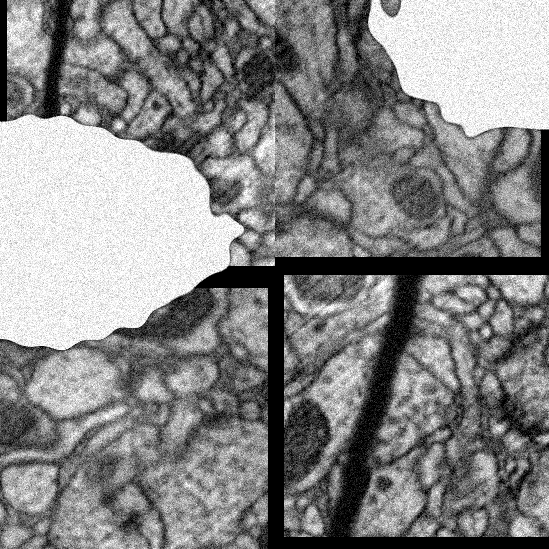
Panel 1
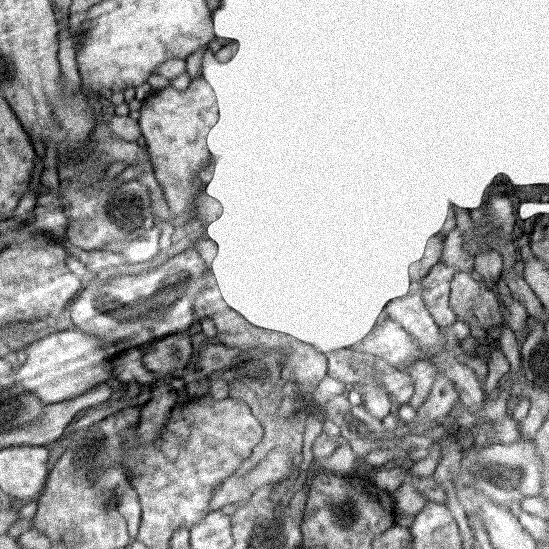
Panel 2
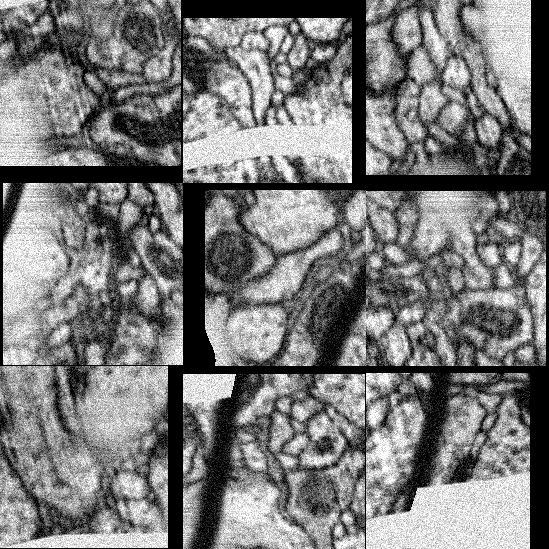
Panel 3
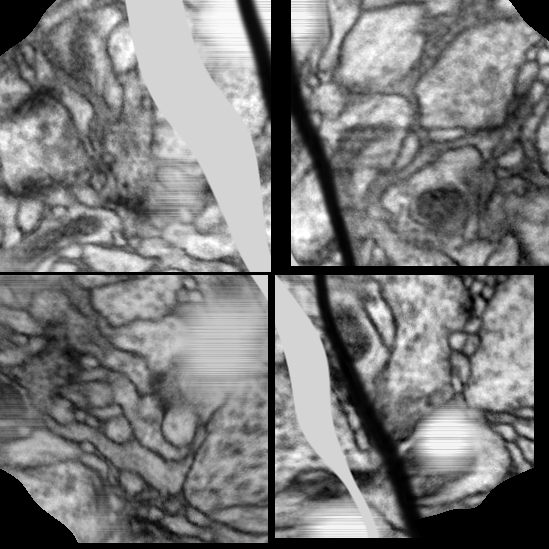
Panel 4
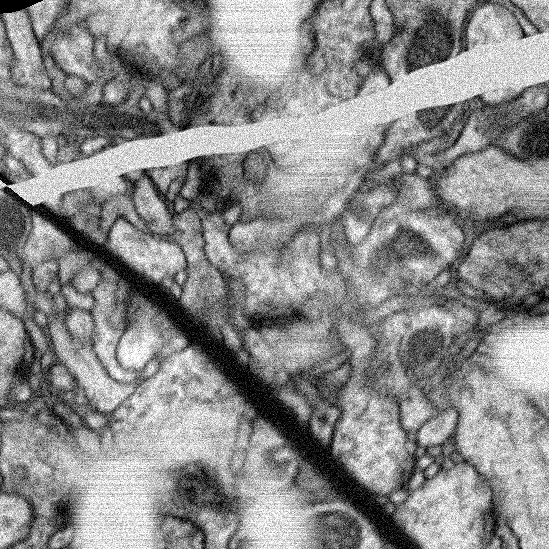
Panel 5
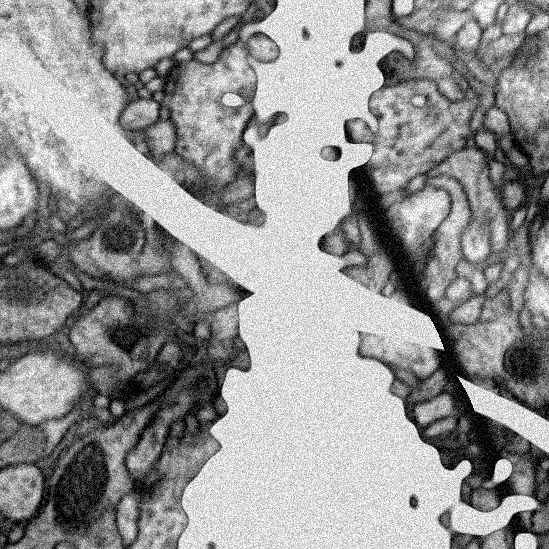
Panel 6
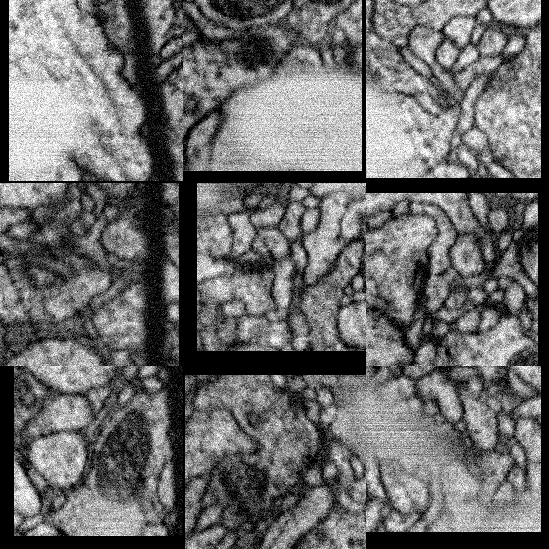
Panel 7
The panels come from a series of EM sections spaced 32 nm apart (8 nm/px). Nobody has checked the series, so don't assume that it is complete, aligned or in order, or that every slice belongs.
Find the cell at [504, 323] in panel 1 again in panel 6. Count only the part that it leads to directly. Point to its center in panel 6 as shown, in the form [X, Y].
[516, 22]

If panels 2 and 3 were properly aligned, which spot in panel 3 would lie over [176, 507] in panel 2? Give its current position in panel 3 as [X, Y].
[357, 349]

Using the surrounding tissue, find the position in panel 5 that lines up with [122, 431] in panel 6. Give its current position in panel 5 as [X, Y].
[400, 141]

